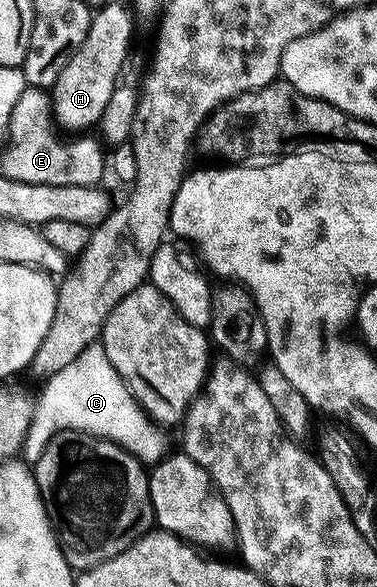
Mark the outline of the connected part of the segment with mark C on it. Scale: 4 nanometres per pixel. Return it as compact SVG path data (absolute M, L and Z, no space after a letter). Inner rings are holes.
M103 345L86 347L78 360L66 364L62 372L51 375L45 382L48 383L35 401L36 411L22 447L23 461L36 463L46 444L50 444L60 430L81 430L95 438L117 442L145 464L155 464L169 453L168 438L164 435L167 433L134 400L122 376L118 376L114 364L110 364Z

